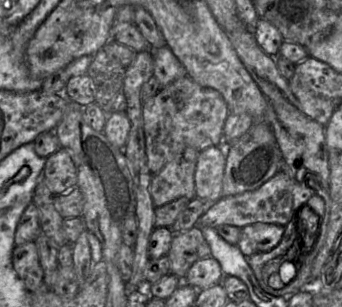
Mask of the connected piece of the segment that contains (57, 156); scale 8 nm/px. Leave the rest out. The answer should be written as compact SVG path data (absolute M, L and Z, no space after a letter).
M60 147L46 158L41 180L54 195L76 187L77 168L66 149Z

